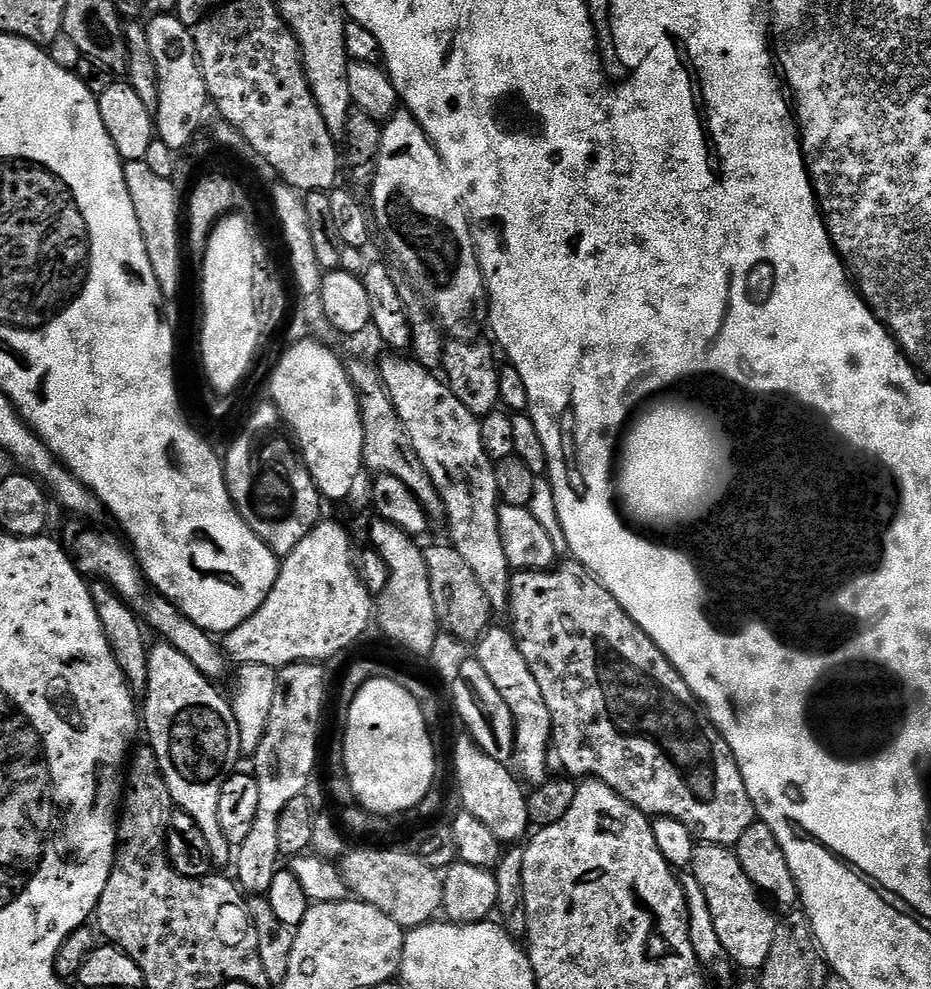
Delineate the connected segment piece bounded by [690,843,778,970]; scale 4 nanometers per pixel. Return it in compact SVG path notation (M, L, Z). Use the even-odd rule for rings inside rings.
M701 843L693 850L690 875L698 878L698 886L706 894L706 906L710 906L710 918L714 918L714 930L718 930L725 957L737 969L763 968L766 958L770 958L770 946L774 946L778 920L750 878L746 878L746 870L742 870L735 851L723 844Z

